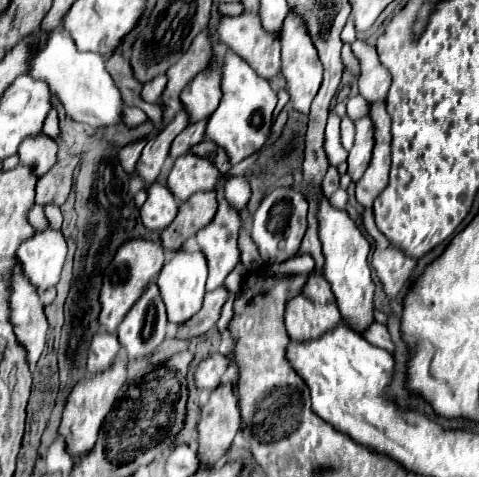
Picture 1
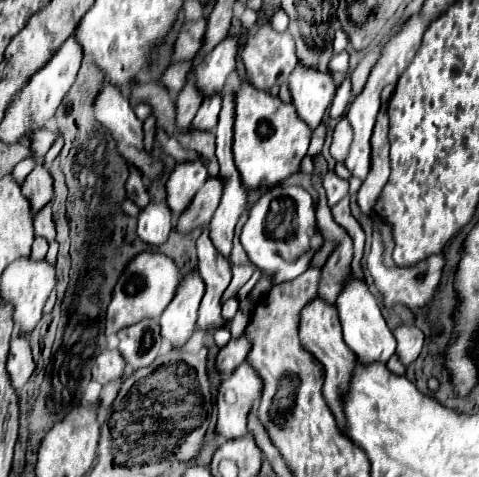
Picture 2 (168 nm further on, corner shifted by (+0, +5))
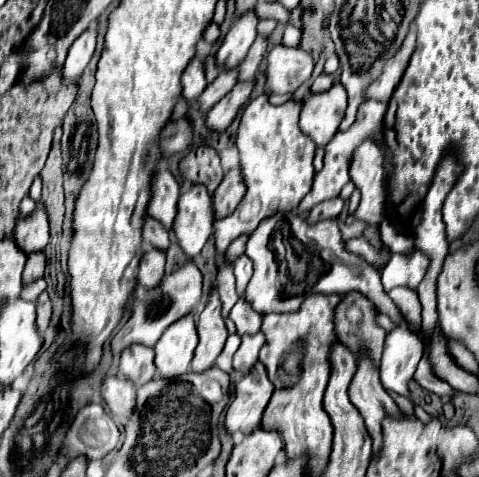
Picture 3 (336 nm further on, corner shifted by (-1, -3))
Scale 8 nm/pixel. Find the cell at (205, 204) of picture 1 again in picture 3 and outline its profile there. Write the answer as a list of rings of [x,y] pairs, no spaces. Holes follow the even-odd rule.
[[[231,169],[225,173],[221,185],[217,187],[215,195],[213,195],[213,205],[215,205],[215,217],[227,217],[235,211],[235,207],[239,205],[239,201],[243,199],[247,187],[243,183],[243,175],[241,169]]]

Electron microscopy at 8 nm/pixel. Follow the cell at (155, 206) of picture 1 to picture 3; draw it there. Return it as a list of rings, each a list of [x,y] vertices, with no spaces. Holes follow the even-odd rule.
[[[149,249],[139,265],[137,285],[143,289],[155,289],[163,279],[163,267],[165,267],[165,253],[157,249]]]

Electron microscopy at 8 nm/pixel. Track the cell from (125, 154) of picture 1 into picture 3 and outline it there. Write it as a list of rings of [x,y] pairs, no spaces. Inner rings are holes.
[[[147,217],[147,225],[143,229],[143,245],[155,247],[159,251],[165,251],[169,247],[169,233],[163,229],[163,225],[155,225],[151,217]]]

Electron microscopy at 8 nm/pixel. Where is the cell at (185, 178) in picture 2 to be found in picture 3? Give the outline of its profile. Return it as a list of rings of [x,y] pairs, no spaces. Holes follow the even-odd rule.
[[[193,185],[189,191],[181,193],[179,217],[175,217],[175,237],[179,247],[187,257],[199,255],[203,245],[213,233],[213,201],[203,185]]]

